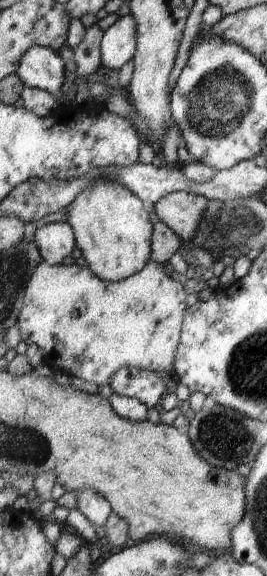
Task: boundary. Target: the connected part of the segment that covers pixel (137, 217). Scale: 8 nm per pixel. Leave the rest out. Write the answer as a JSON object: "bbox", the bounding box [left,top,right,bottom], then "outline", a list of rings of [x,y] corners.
{"bbox":[66,177,153,282],"outline":[[[100,177],[94,181],[94,185],[74,197],[67,208],[66,222],[72,227],[76,247],[96,277],[110,282],[122,281],[140,273],[151,260],[153,225],[150,221],[150,207],[120,183],[112,183]]]}

